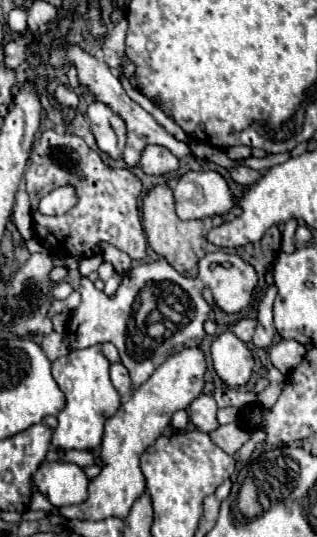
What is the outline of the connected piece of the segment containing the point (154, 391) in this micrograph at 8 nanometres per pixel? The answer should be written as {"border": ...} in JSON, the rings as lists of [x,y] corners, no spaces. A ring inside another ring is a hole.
{"border":[[[199,346],[183,348],[177,354],[171,354],[155,372],[143,382],[127,402],[119,406],[119,410],[105,422],[105,436],[101,442],[101,458],[103,472],[89,482],[89,496],[85,502],[75,506],[54,507],[39,491],[33,496],[29,506],[31,510],[43,510],[49,514],[59,514],[73,520],[105,520],[109,516],[125,518],[133,506],[133,502],[145,492],[143,472],[139,468],[139,456],[163,434],[169,426],[173,412],[179,408],[187,408],[191,400],[195,400],[205,386],[205,354]]]}

